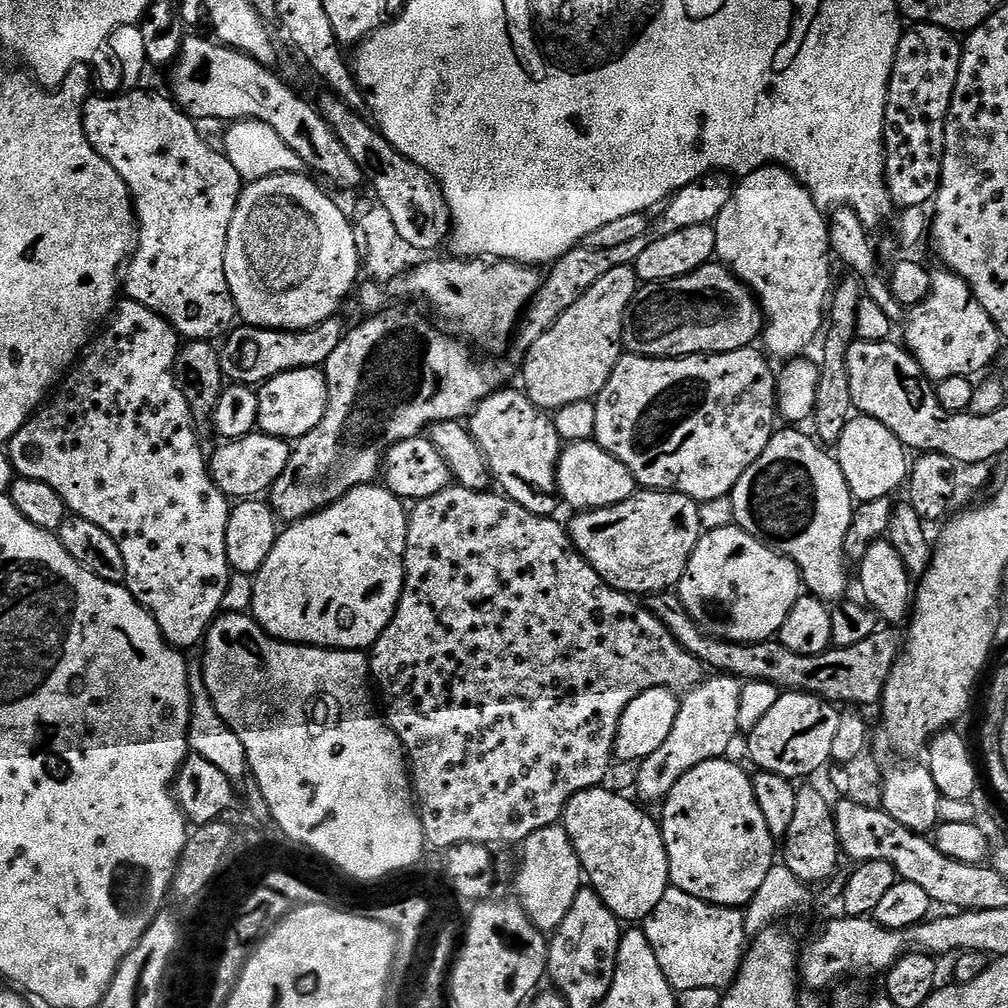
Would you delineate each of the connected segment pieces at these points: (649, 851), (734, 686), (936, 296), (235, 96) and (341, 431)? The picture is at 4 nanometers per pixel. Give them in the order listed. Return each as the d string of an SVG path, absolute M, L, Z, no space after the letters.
M608 786L582 790L578 794L574 794L574 798L570 798L570 802L566 802L562 817L564 829L566 834L570 834L570 842L578 854L587 883L600 895L602 902L606 902L608 909L621 922L647 920L648 915L658 906L658 902L662 902L666 890L670 887L666 842L660 833L657 817L655 815L647 816L643 812L645 809L635 799L632 800L627 800L626 797L611 792Z
M712 674L691 692L683 693L678 718L674 718L674 730L670 730L670 738L666 738L666 742L662 742L662 746L658 746L654 754L639 761L635 795L645 805L659 805L663 802L670 790L674 790L674 782L678 782L682 774L694 770L694 766L702 766L702 762L719 760L729 755L728 747L735 742L736 736L741 735L738 726L741 687L741 681L735 676Z
M947 270L932 272L932 291L927 299L911 309L906 347L922 366L929 380L939 382L946 378L975 377L975 372L988 368L1001 355L1000 329L976 301L970 286L961 276Z
M185 35L180 55L176 57L170 68L172 71L171 99L186 115L191 116L197 122L203 122L203 120L266 122L266 126L273 128L278 134L278 138L282 138L282 142L286 142L290 146L290 150L294 150L294 154L298 154L298 158L302 158L305 169L311 170L317 177L325 176L326 179L333 180L340 188L356 188L359 184L365 183L363 172L354 162L354 158L350 158L350 154L346 154L346 146L342 146L342 142L338 142L338 134L334 134L332 127L324 121L324 115L321 114L315 103L307 104L290 85L283 84L272 73L273 69L269 65L259 64L247 52L226 48L215 39L203 40L200 36L203 35Z
M392 308L389 312L384 310L379 314L374 314L364 319L368 320L362 321L357 328L349 327L345 331L342 342L338 342L334 354L330 354L328 361L322 365L324 381L328 383L326 414L322 418L322 422L318 422L318 426L314 430L310 430L295 441L292 448L292 456L288 459L286 470L282 470L282 474L276 479L275 484L270 489L270 497L272 496L270 507L281 521L295 522L297 520L305 520L306 517L313 516L316 512L321 512L329 504L335 504L341 496L346 495L350 490L361 488L363 484L373 483L381 475L384 458L395 444L406 442L415 436L421 435L421 433L425 430L430 430L438 422L463 421L465 418L471 417L477 406L505 383L502 369L491 368L488 364L475 364L472 361L473 349L463 339L449 334L443 327L433 323L431 319L428 321L426 317L419 316L418 313L411 312L408 308Z

